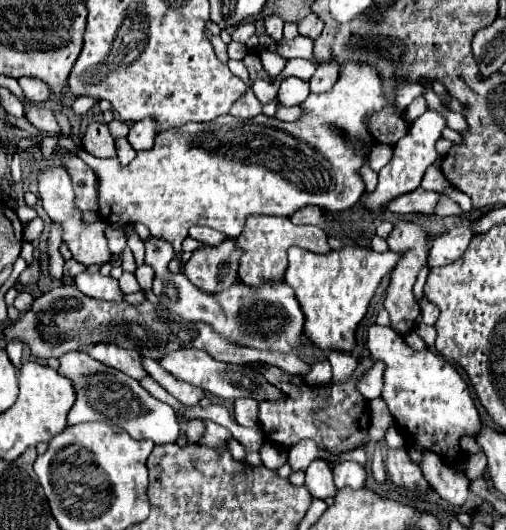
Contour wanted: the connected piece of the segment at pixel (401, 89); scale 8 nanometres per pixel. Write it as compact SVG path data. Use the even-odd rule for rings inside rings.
M403 79L397 80L396 106L404 111L410 103L418 96L423 95L424 89L418 83L409 83Z

